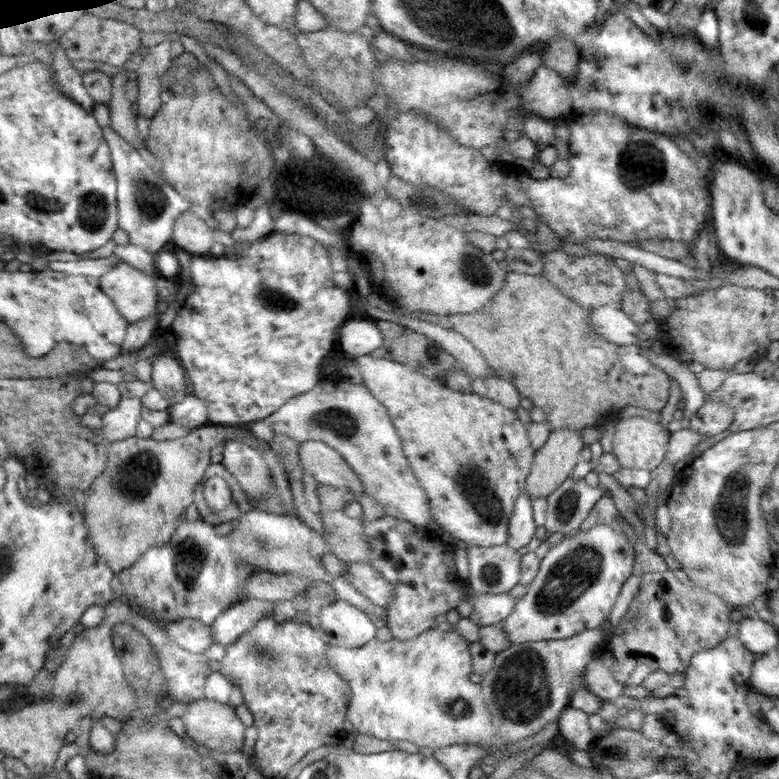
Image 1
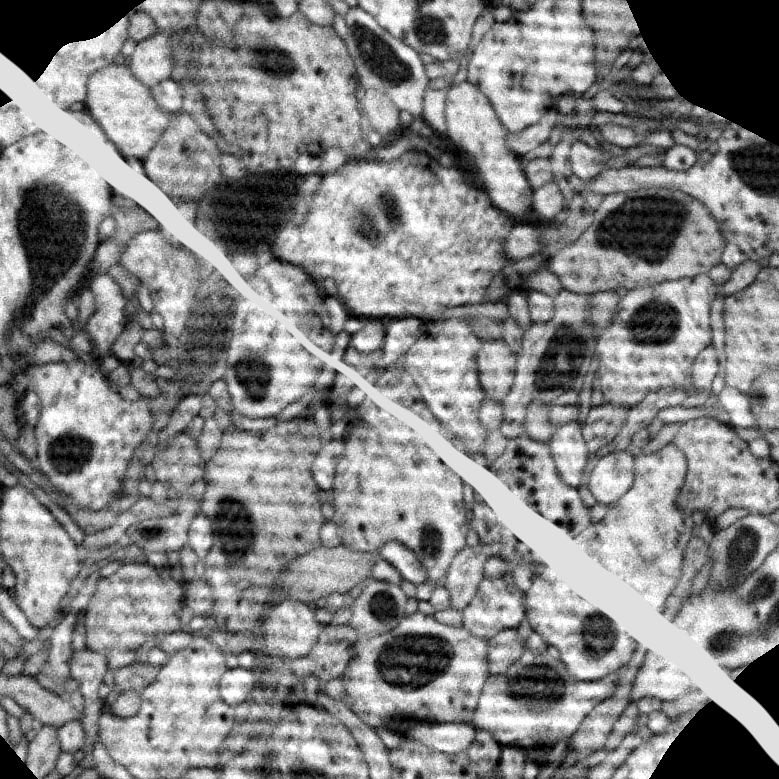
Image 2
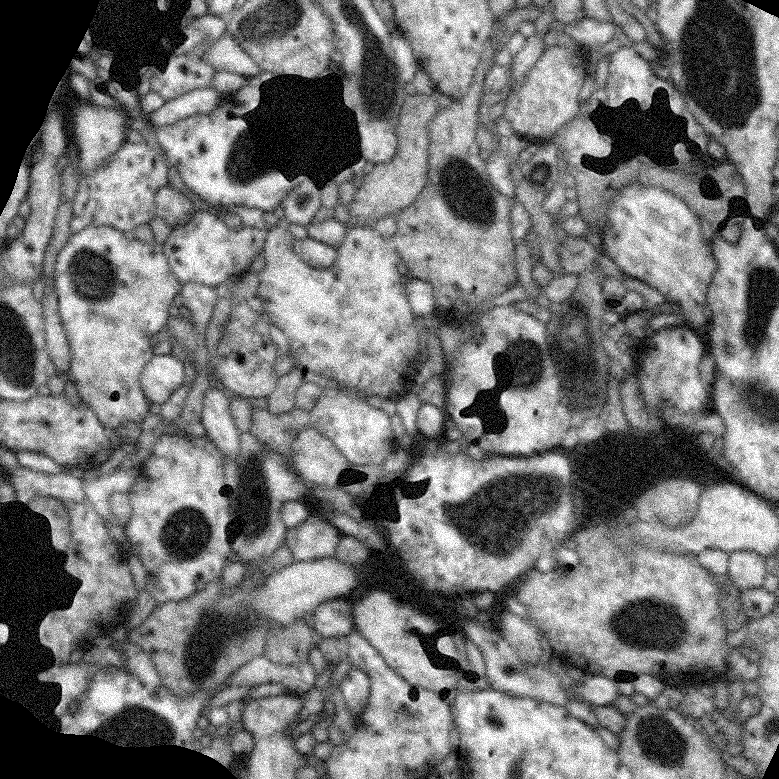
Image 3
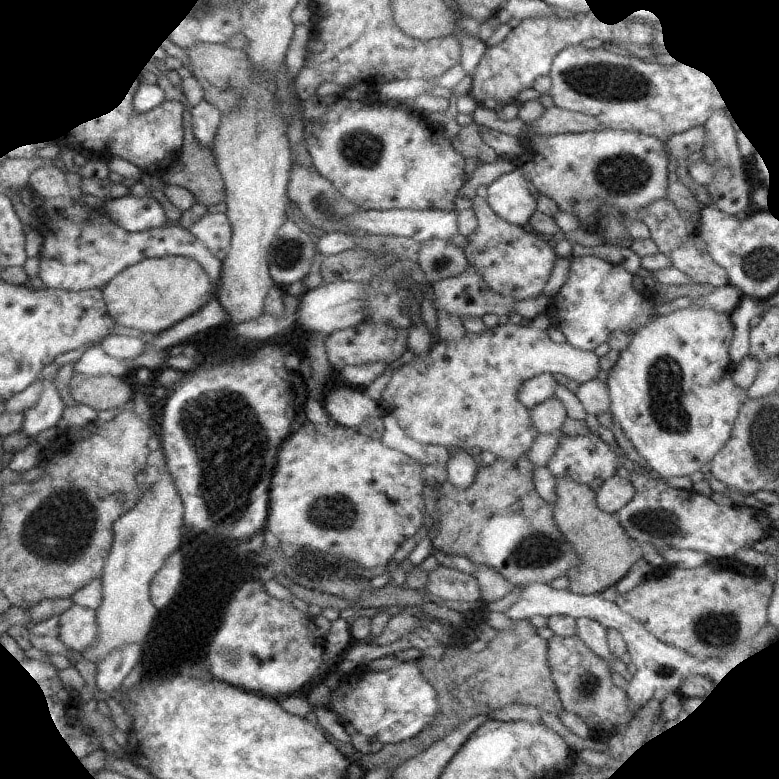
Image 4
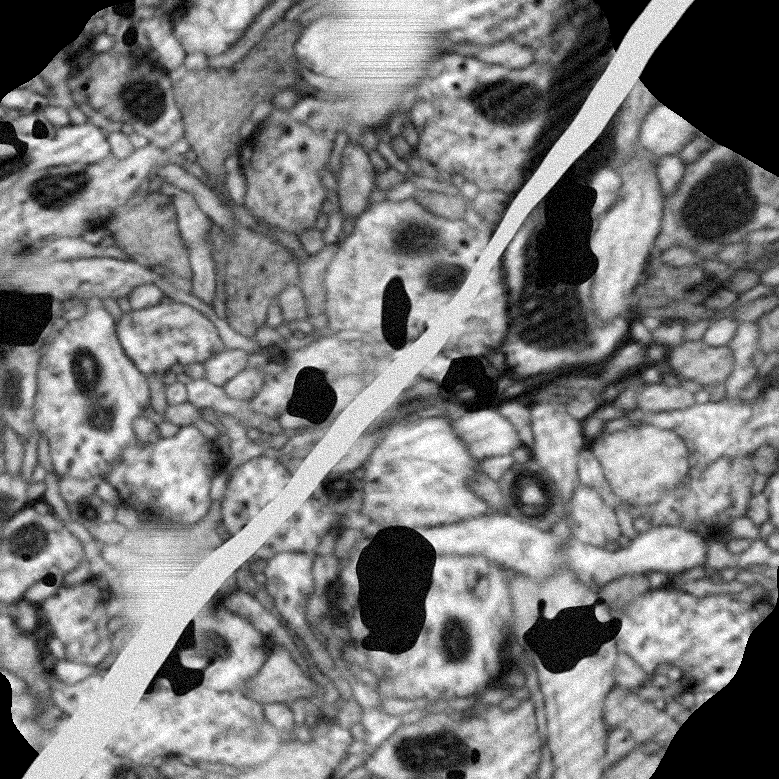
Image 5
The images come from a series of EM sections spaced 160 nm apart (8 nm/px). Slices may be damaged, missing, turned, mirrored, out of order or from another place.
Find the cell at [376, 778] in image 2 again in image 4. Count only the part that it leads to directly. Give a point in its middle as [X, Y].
[767, 383]

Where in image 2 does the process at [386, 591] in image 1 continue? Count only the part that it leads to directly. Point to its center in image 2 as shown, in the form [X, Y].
[568, 448]

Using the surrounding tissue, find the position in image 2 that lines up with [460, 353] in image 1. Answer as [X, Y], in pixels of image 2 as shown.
[324, 427]

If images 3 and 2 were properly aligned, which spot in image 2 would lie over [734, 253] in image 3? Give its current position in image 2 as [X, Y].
[13, 381]

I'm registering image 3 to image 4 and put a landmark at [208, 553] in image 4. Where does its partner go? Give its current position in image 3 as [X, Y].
[619, 474]

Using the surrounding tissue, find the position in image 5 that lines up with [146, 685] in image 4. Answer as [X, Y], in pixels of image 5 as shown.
[585, 64]

